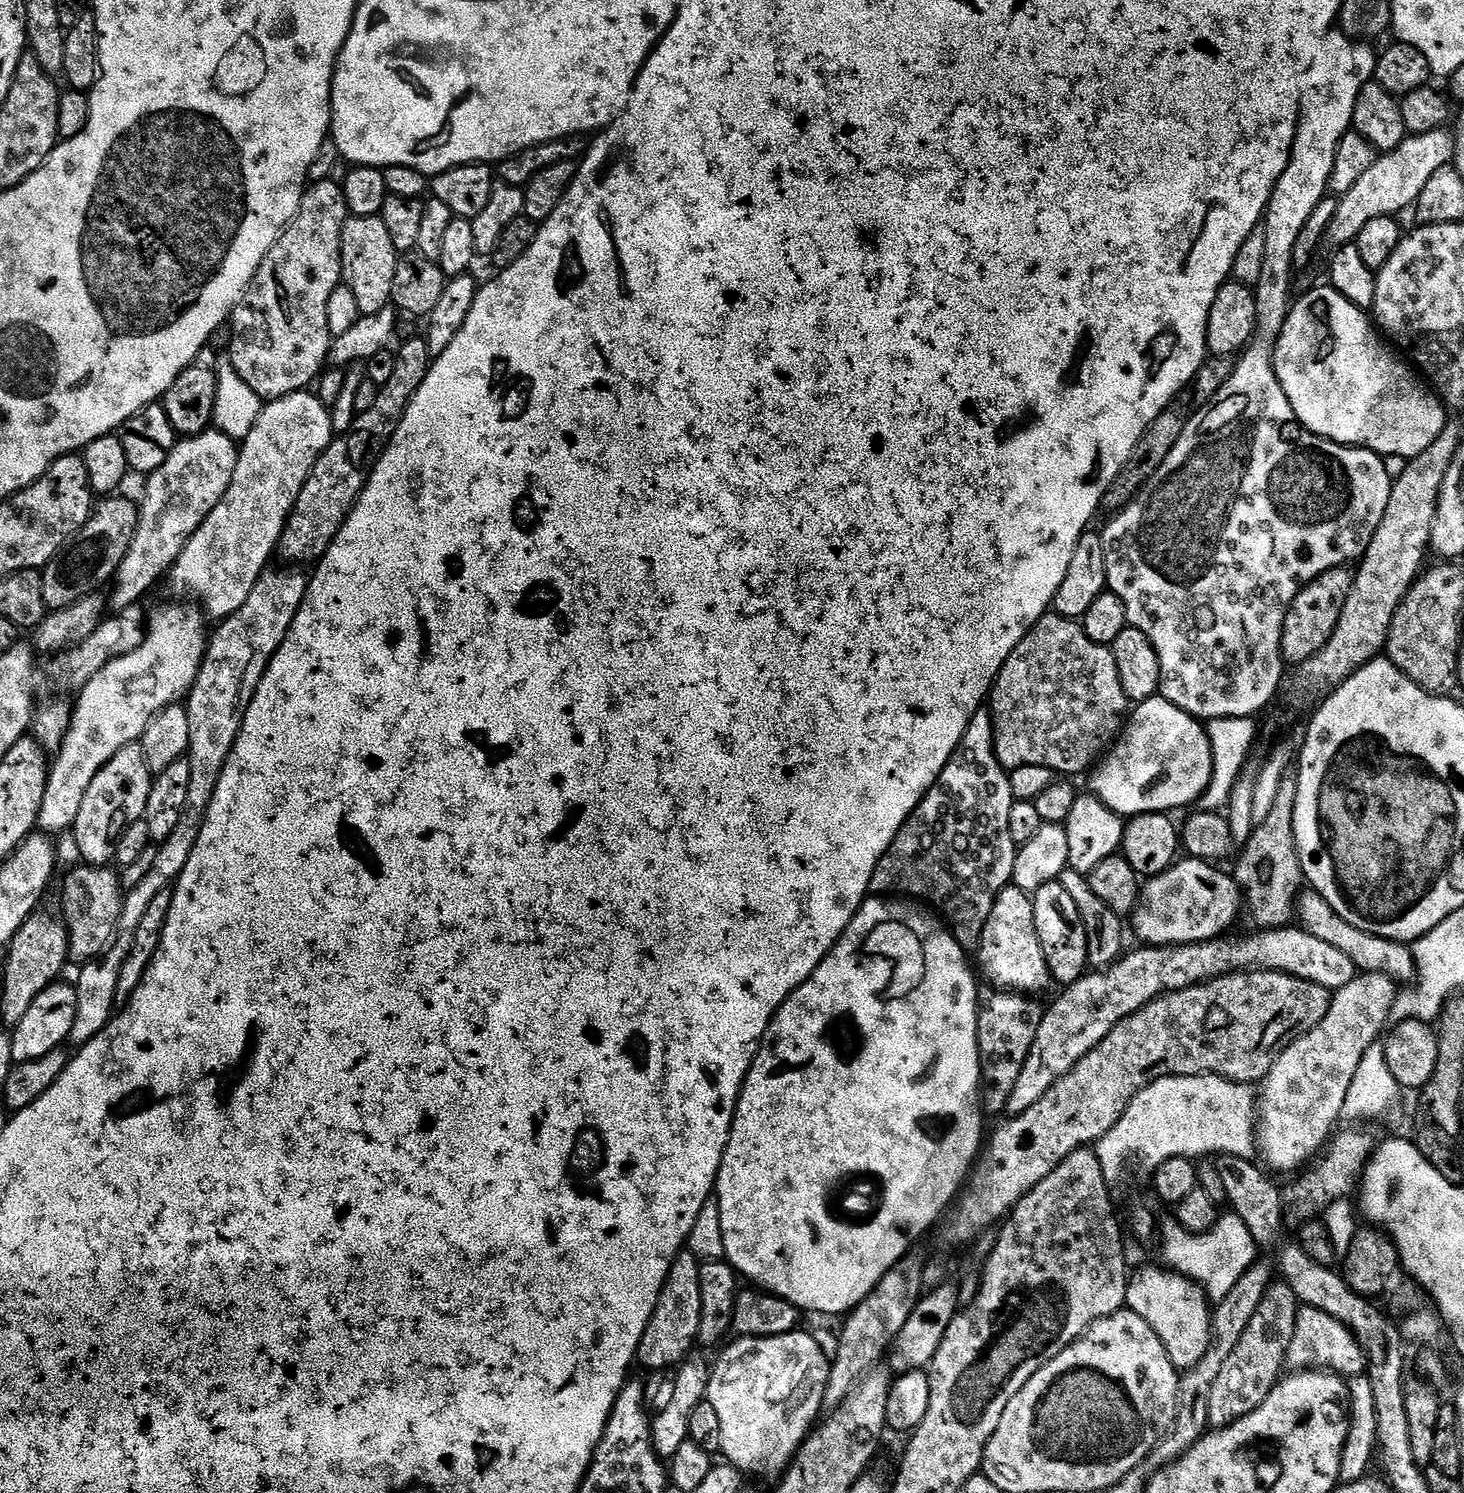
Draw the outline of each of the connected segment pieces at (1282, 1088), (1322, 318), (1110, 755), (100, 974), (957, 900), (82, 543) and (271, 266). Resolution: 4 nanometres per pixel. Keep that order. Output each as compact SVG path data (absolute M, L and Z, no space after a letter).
M1380 972L1353 975L1335 990L1326 1018L1322 1018L1322 1022L1318 1022L1318 1026L1314 1026L1314 1030L1307 1032L1301 1040L1295 1040L1278 1058L1270 1074L1264 1077L1264 1096L1262 1092L1258 1102L1258 1148L1264 1151L1269 1169L1278 1168L1282 1172L1303 1169L1329 1143L1334 1132L1332 1127L1343 1114L1343 1102L1354 1081L1355 1071L1367 1050L1381 1039L1380 1031L1389 1027L1388 1020L1393 1019L1392 1007L1396 1005L1397 995L1397 981Z
M1325 286L1325 288L1316 288L1313 292L1306 293L1300 301L1297 299L1295 303L1291 305L1291 312L1286 318L1282 334L1276 340L1274 367L1276 369L1278 382L1283 386L1284 393L1290 402L1290 406L1294 410L1294 414L1300 419L1301 424L1303 424L1305 428L1309 428L1316 436L1320 436L1324 440L1332 440L1336 444L1346 444L1357 448L1369 448L1372 452L1379 452L1383 457L1402 455L1411 458L1422 454L1422 452L1438 438L1446 423L1446 415L1444 416L1446 408L1435 391L1433 391L1403 359L1400 361L1395 354L1397 355L1397 353L1385 343L1381 333L1374 327L1373 321L1370 319L1367 311L1351 304L1350 301L1344 297L1341 292L1336 291L1335 288Z
M1157 694L1148 700L1139 701L1131 709L1124 731L1120 733L1116 743L1099 761L1098 766L1091 769L1090 792L1121 818L1145 816L1148 812L1168 814L1173 811L1171 808L1184 808L1201 799L1211 784L1212 768L1213 750L1207 727L1197 717L1183 712L1164 699L1163 695Z
M155 864L152 865L149 873L146 874L146 877L143 878L138 886L127 891L123 899L124 906L121 909L119 924L114 931L109 946L106 947L99 957L81 965L79 969L78 982L75 981L74 984L78 994L78 1012L75 1015L74 1026L71 1027L71 1032L67 1039L69 1045L74 1045L74 1048L81 1048L93 1040L108 1025L114 1014L114 1009L112 1008L118 992L122 968L134 946L136 934L142 920L151 911L151 908L144 904L144 900L136 900L136 892L140 892L140 888L144 888L144 884L148 884L148 880L152 880L152 872L156 872Z
M981 710L970 722L956 753L942 770L935 786L912 811L911 818L902 826L902 830L874 870L871 887L873 893L915 898L931 906L947 921L952 937L968 954L979 953L982 932L986 930L986 918L990 918L990 910L994 910L994 902L1001 890L1012 884L1018 846L1010 828L1010 810L1014 795L1012 796L1012 780L1008 776L1011 775L996 757L996 729L993 717L987 711Z
M112 494L95 505L92 517L80 527L74 539L67 545L66 551L58 553L42 570L42 594L49 610L69 608L84 596L101 591L104 583L111 581L119 564L128 553L136 533L136 524L140 521L140 509L137 501L123 500L120 494Z
M320 180L317 184L315 182L309 183L304 189L304 197L300 203L298 214L284 227L283 232L280 233L280 237L266 254L262 266L258 266L250 282L250 286L244 291L244 297L239 300L236 309L231 314L230 329L232 328L232 341L228 344L228 352L226 352L227 359L231 360L238 378L242 378L242 382L246 382L246 386L250 386L250 390L254 390L254 394L258 394L261 401L269 402L280 399L284 395L303 392L309 387L308 383L312 379L311 384L325 371L328 364L328 352L331 350L334 339L330 326L326 322L326 306L330 302L330 294L334 294L334 290L341 287L342 284L342 277L340 275L340 271L342 270L340 243L342 242L342 226L348 221L349 215L348 203L344 197L344 189L337 181L336 184L332 180Z

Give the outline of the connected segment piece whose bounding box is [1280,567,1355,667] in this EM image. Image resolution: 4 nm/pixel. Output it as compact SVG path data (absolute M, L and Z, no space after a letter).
M1347 567L1335 568L1320 575L1312 583L1302 588L1283 623L1283 636L1280 653L1287 665L1305 665L1316 653L1320 652L1330 640L1341 616L1349 593L1353 587L1355 573Z

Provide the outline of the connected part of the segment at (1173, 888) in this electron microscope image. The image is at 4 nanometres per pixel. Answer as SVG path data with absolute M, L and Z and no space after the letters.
M1196 857L1182 858L1175 861L1166 871L1149 877L1143 883L1140 899L1130 920L1143 945L1151 947L1195 944L1215 940L1228 932L1227 929L1237 920L1240 910L1243 911L1244 895L1228 872L1224 873L1216 868L1219 867Z

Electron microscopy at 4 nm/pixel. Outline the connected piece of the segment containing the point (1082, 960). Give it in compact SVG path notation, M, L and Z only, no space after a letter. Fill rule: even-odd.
M1052 880L1042 886L1032 896L1034 906L1034 926L1044 951L1043 963L1051 972L1053 981L1060 986L1069 986L1078 982L1089 967L1088 930L1079 916L1079 908L1065 886L1059 880Z

